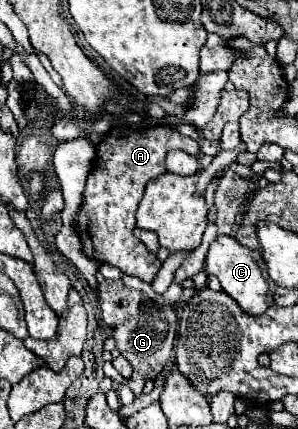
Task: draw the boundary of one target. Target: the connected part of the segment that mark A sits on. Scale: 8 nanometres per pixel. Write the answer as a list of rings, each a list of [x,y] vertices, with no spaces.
[[[118,125],[102,137],[100,145],[96,147],[96,159],[86,181],[86,199],[80,205],[74,225],[82,241],[82,253],[88,259],[108,263],[112,267],[118,267],[126,275],[134,275],[152,283],[162,263],[154,253],[146,249],[146,245],[132,235],[132,229],[136,227],[134,213],[142,199],[144,185],[150,179],[166,173],[166,167],[162,167],[162,163],[166,159],[166,153],[172,149],[182,149],[194,157],[200,155],[198,141],[180,135],[174,127],[168,125],[142,129]]]

